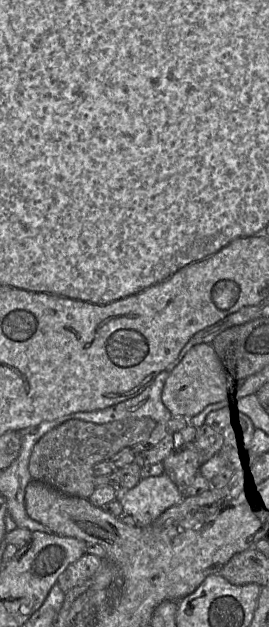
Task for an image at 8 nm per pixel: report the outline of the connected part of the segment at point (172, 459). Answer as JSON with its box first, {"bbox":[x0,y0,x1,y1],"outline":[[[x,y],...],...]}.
{"bbox":[162,442,200,496],"outline":[[[193,442],[176,446],[162,461],[164,473],[176,484],[184,496],[185,490],[199,473],[200,454]]]}

